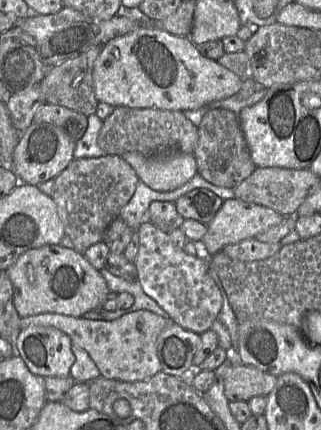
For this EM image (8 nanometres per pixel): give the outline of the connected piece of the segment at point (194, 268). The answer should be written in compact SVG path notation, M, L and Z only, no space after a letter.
M144 220L136 229L139 250L134 264L137 281L146 295L167 312L171 322L197 334L211 329L222 308L222 296L209 274L204 255L191 255L177 248L169 235Z

